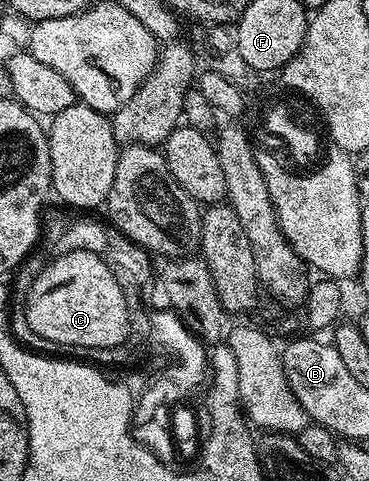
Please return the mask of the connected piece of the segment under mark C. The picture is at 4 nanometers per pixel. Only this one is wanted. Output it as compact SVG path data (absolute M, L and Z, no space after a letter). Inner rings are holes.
M62 252L58 257L35 278L30 284L30 289L26 292L26 324L30 327L29 331L33 335L44 338L50 344L63 344L64 346L72 346L73 348L121 348L127 343L126 338L131 335L130 317L132 308L126 304L124 290L121 289L119 282L112 274L109 263L103 260L101 256L94 252Z

